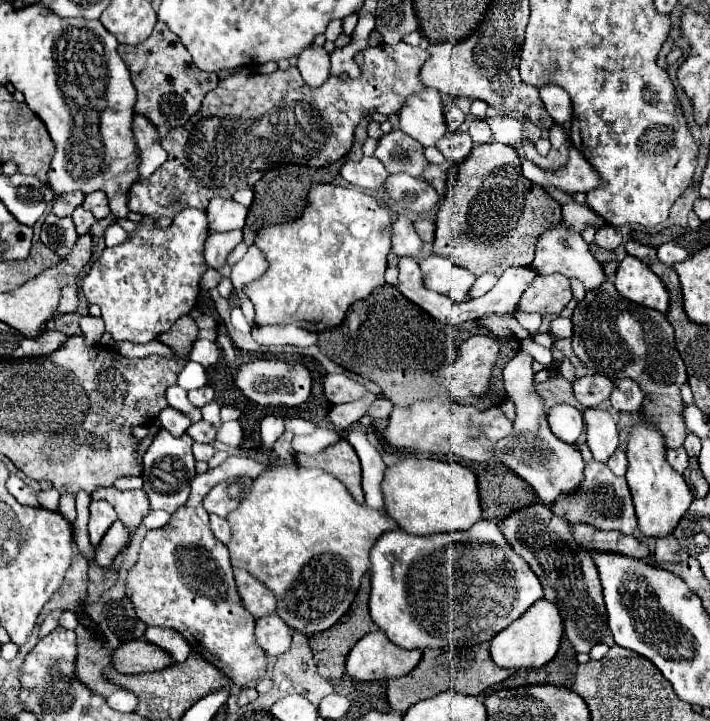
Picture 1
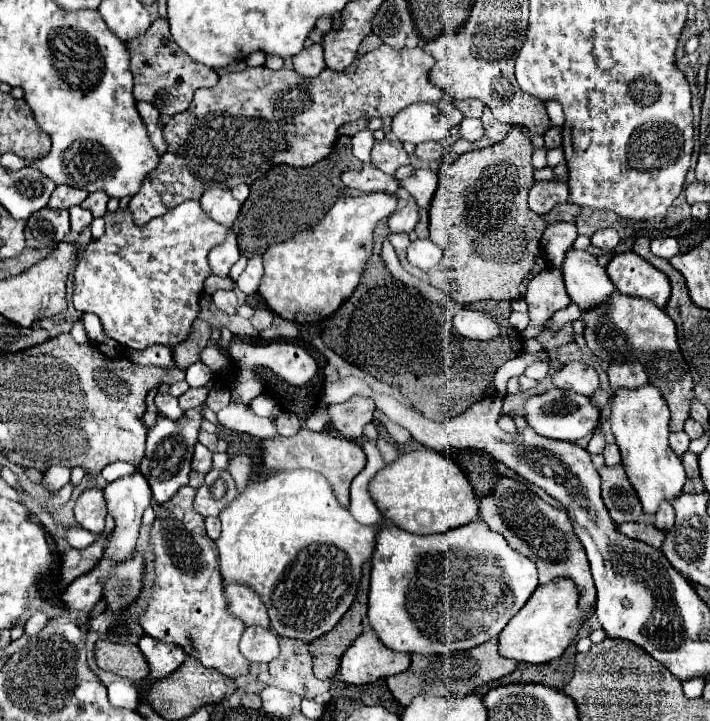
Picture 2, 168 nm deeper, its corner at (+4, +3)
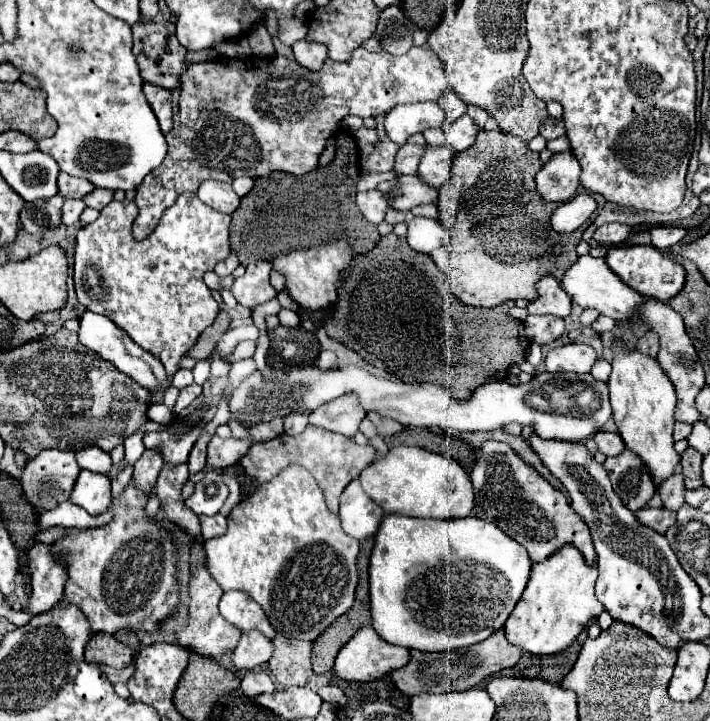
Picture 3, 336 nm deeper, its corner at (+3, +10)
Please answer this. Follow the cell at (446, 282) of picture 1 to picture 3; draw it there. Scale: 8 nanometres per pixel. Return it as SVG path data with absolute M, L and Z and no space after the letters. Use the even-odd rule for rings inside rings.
M413 217L409 221L407 243L415 251L419 251L419 253L431 253L437 247L445 245L447 241L449 241L449 233L441 225L441 221L427 219L427 217Z

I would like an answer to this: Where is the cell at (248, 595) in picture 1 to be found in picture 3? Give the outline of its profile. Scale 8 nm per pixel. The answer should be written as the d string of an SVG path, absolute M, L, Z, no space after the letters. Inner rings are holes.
M241 591L223 593L223 597L219 601L219 611L221 611L221 615L231 625L239 627L241 631L257 629L267 639L273 639L275 637L275 629L267 621L265 611L251 597L245 597L245 593L241 593Z

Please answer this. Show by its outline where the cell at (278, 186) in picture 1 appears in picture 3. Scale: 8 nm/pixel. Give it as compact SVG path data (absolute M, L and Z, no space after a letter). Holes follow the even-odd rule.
M341 131L337 135L337 157L325 169L315 169L301 177L291 173L271 173L269 177L257 179L253 191L241 199L241 205L233 213L229 229L231 249L237 253L239 263L247 267L249 261L257 259L273 261L277 255L283 253L325 245L329 241L343 237L343 233L349 239L355 253L371 251L381 235L377 233L377 227L369 223L355 205L357 177L359 177L357 143L349 131Z

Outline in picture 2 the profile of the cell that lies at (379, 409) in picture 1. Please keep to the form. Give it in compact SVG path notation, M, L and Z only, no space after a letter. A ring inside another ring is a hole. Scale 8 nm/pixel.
M352 396L352 400L344 404L328 406L328 414L332 416L332 426L342 432L348 440L362 438L362 426L372 422L374 402L364 396Z

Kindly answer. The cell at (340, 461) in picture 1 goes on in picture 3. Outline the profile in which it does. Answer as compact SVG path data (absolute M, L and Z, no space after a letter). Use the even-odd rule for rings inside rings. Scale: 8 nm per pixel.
M309 425L301 435L295 435L295 437L281 435L281 437L275 437L271 441L265 441L265 443L251 445L247 455L239 463L249 477L257 479L257 483L271 481L279 471L283 471L291 463L297 463L297 465L305 467L315 477L315 481L319 483L329 511L337 513L339 511L339 497L341 497L343 489L353 479L357 479L359 473L369 463L373 463L375 459L377 459L377 451L371 445L357 445L345 435L331 433L331 431L317 429L317 427Z

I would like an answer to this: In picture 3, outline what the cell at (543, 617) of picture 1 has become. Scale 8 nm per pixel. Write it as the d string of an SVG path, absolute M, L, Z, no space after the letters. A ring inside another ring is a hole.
M563 545L547 559L533 563L525 593L505 623L507 641L533 655L553 655L567 649L589 621L597 619L605 609L595 597L595 581L597 563L589 565L575 545Z

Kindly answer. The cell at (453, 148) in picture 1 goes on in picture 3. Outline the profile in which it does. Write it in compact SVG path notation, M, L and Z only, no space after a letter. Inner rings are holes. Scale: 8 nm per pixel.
M403 145L403 147L397 151L393 171L399 173L399 175L415 175L423 151L425 151L423 145Z

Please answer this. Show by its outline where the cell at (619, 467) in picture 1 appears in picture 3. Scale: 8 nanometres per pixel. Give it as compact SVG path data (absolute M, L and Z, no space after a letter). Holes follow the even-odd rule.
M599 431L599 433L593 435L593 439L595 439L599 451L603 455L607 455L607 457L615 457L617 453L621 453L625 449L625 443L623 443L619 433L603 433L603 431Z

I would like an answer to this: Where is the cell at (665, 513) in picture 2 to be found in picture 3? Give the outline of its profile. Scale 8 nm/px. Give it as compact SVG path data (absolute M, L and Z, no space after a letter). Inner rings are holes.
M675 471L669 479L665 479L659 487L659 495L663 499L663 507L665 509L671 509L671 511L677 511L685 499L683 499L683 475L679 471Z

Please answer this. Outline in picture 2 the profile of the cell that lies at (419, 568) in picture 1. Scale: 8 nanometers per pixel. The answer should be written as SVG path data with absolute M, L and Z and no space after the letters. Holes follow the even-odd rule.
M474 520L466 526L430 536L410 534L398 526L382 526L372 556L368 620L378 638L396 652L446 654L474 648L498 636L536 588L536 564L512 550L498 532L484 524L484 520Z

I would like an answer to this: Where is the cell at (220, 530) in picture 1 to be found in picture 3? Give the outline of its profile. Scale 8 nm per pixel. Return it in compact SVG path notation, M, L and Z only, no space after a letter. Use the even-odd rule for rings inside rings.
M217 513L213 517L201 515L199 521L201 521L201 535L203 535L203 539L213 539L213 537L225 535L225 531L227 531L227 519L221 513Z

